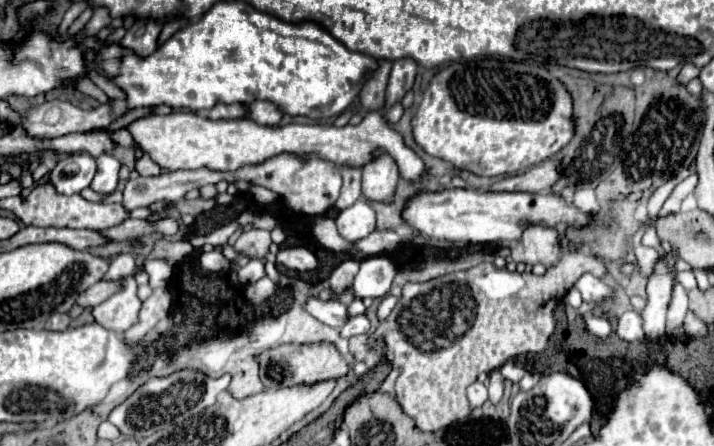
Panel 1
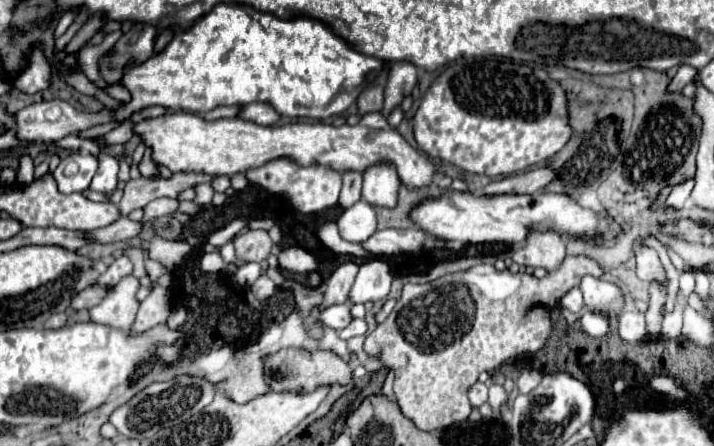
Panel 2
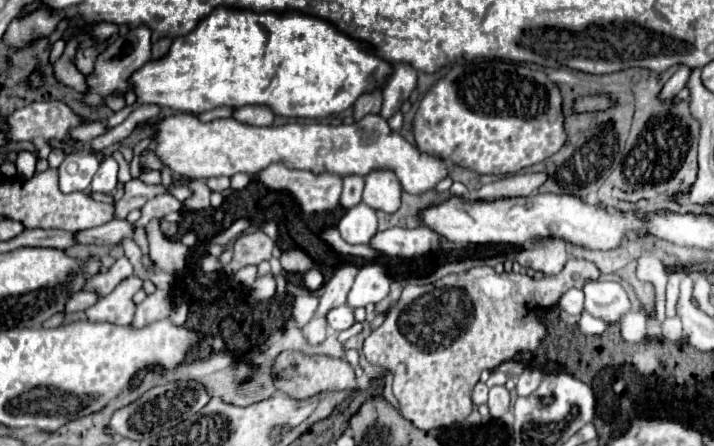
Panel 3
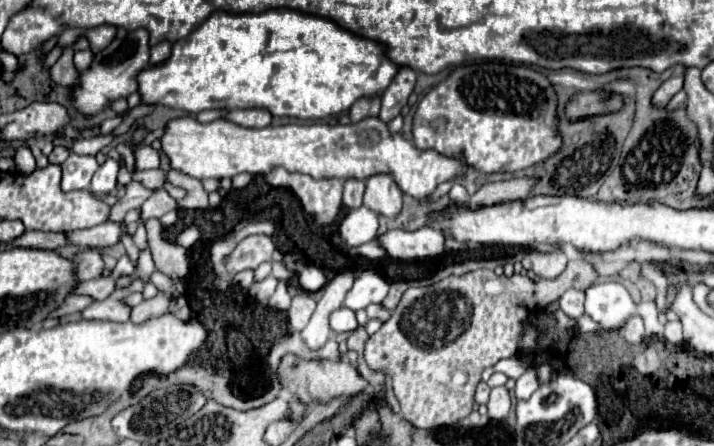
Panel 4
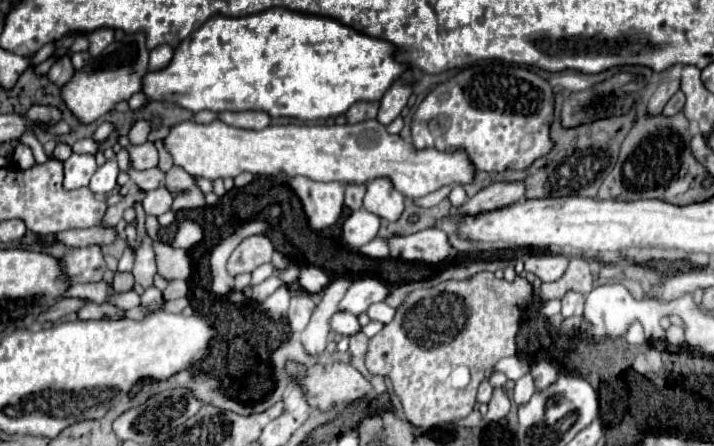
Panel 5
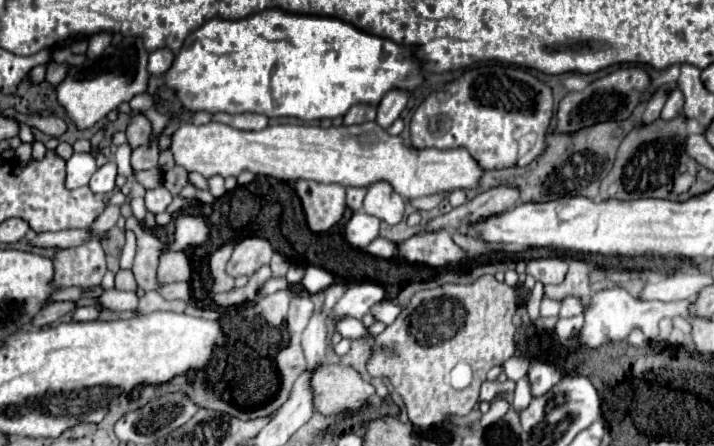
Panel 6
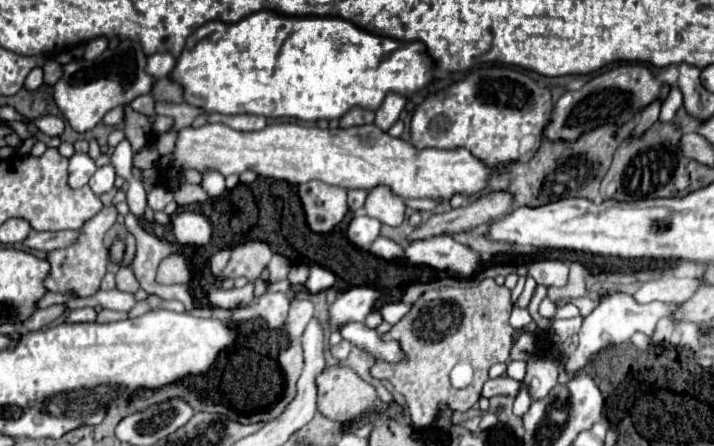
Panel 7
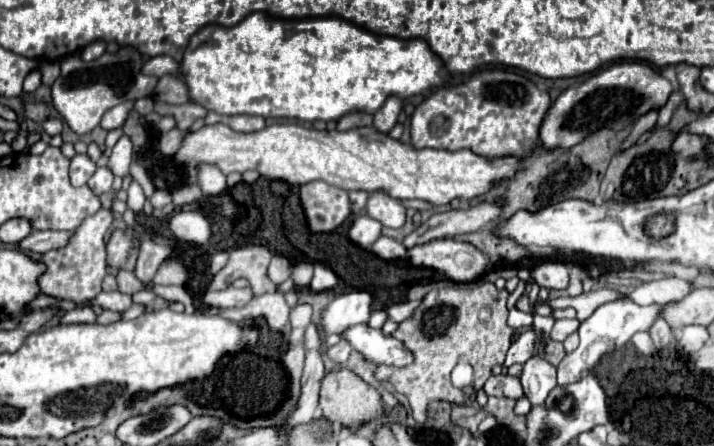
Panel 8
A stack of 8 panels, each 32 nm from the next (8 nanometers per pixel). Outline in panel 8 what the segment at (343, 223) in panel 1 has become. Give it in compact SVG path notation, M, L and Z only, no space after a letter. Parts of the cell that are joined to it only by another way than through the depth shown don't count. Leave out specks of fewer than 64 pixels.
M360 216L350 228L350 238L362 248L370 248L380 238L380 230L382 224L378 220L372 220L370 216Z

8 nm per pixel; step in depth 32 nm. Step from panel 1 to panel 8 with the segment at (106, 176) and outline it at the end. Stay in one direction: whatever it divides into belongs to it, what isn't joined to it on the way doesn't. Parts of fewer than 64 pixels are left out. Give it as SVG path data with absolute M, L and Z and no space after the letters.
M98 168L98 170L94 172L94 176L88 180L88 186L92 188L92 192L94 192L96 196L100 196L100 194L104 194L104 192L110 190L112 180L114 180L114 176L112 176L112 172L110 172L108 168Z

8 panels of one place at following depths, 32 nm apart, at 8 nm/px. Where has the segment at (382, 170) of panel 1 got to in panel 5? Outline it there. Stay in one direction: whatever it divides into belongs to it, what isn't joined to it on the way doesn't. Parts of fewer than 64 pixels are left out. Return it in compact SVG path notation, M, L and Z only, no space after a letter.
M378 178L366 186L364 208L388 222L396 222L404 212L404 196L392 188L390 180Z

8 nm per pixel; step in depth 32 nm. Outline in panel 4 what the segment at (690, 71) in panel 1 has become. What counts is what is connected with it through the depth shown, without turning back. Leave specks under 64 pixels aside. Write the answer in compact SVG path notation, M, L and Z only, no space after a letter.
M684 74L666 80L666 82L652 94L652 106L654 106L654 108L662 108L662 106L666 106L668 100L670 100L676 92L682 90L682 82L684 82Z

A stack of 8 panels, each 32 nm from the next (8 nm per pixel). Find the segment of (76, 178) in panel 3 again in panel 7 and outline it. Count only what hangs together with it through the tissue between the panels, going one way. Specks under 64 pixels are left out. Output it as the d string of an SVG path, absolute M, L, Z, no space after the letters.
M74 154L70 158L68 172L70 172L70 180L68 180L70 186L72 188L80 188L80 186L88 184L90 176L96 172L96 164L88 154Z

